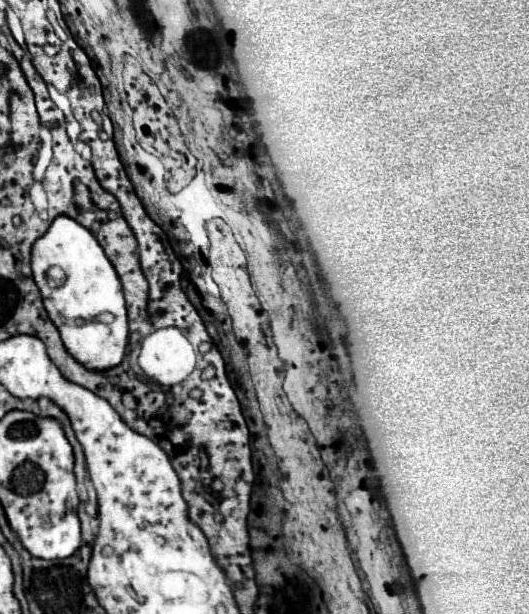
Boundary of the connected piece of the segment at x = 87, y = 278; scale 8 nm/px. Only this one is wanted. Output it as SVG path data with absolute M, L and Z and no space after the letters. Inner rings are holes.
M57 215L51 221L47 233L33 243L31 269L45 309L59 329L67 351L91 371L117 367L127 355L127 311L119 275L105 257L95 235L75 219ZM51 265L63 267L67 275L67 283L63 287L51 289L47 285L45 273Z

